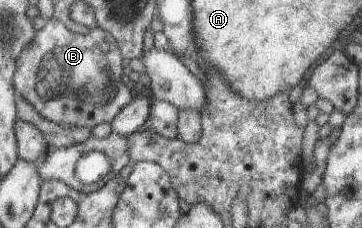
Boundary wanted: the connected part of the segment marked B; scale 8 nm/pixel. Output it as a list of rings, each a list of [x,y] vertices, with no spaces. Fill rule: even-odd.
[[[54,16],[24,50],[16,87],[37,107],[38,116],[60,125],[93,129],[101,122],[112,122],[135,96],[121,81],[122,72],[123,56],[110,32],[95,27],[89,36],[80,35]]]

